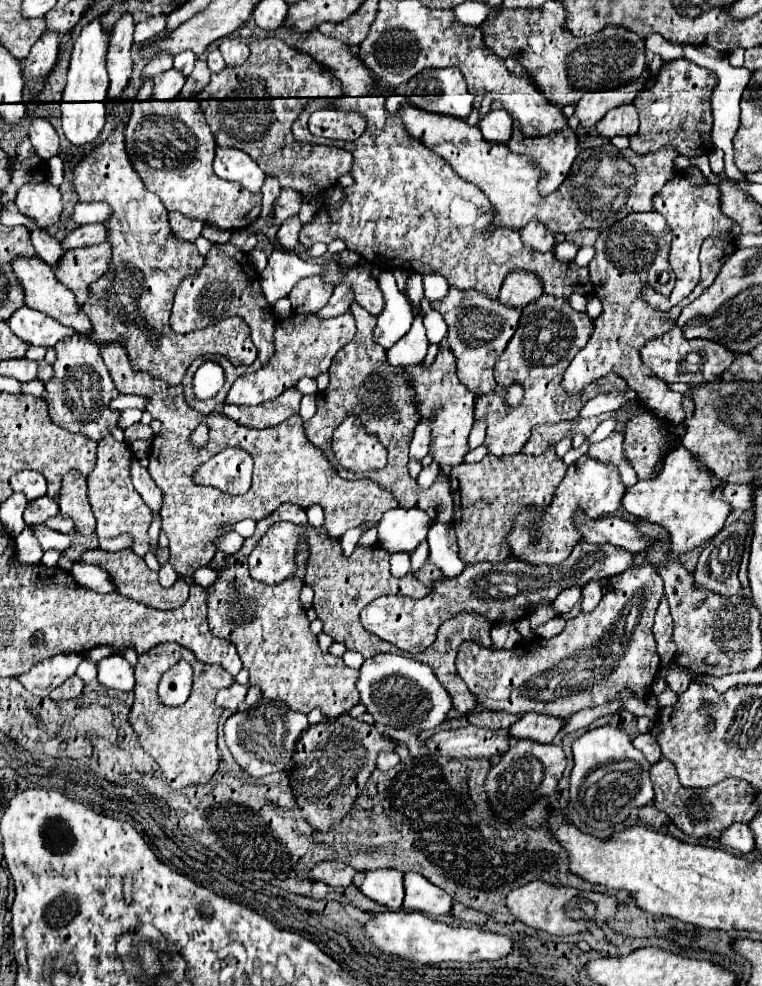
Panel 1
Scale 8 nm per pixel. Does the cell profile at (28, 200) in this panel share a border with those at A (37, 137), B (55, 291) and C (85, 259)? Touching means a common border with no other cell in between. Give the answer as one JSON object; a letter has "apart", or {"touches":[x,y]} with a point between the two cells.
{"A":"apart","B":"apart","C":"apart"}

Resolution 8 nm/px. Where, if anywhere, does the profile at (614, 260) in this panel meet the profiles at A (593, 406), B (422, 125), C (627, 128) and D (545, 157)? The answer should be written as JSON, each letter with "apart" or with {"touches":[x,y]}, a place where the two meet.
{"A":{"touches":[634,391]},"B":{"touches":[626,216]},"C":"apart","D":"apart"}

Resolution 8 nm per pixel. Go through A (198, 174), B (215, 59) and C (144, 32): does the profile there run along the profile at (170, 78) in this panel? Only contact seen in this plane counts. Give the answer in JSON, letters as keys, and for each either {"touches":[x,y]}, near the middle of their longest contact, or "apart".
{"A":{"touches":[165,99]},"B":"apart","C":"apart"}

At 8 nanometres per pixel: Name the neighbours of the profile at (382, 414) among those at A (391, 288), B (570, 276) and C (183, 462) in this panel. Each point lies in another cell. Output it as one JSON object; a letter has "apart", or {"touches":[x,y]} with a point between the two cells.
{"A":{"touches":[373,339]},"B":"apart","C":{"touches":[316,446]}}

